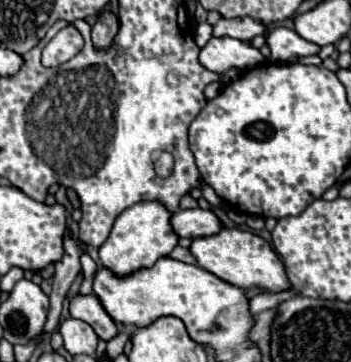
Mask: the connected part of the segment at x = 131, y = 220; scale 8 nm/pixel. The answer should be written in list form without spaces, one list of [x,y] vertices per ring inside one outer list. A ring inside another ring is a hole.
[[[142,201],[122,211],[110,231],[110,237],[100,245],[98,257],[102,267],[110,269],[116,277],[126,277],[140,269],[152,267],[160,257],[166,257],[178,245],[178,235],[172,231],[170,213],[156,201]]]

